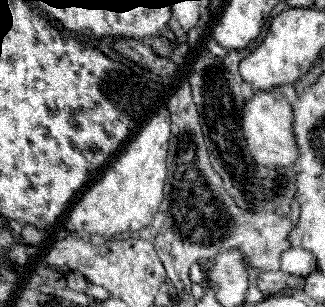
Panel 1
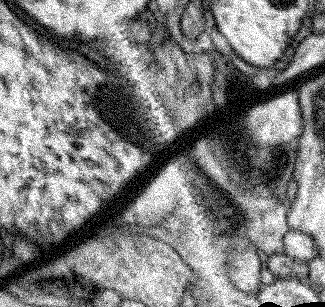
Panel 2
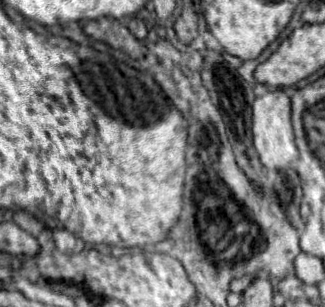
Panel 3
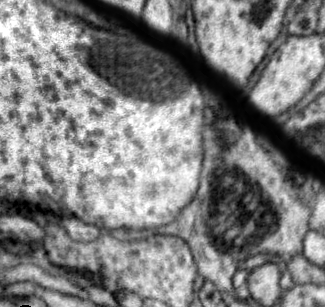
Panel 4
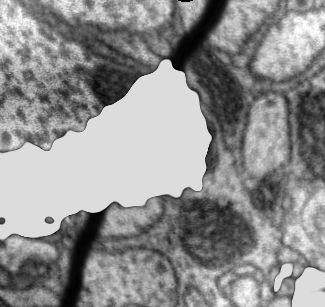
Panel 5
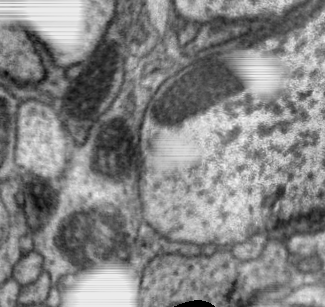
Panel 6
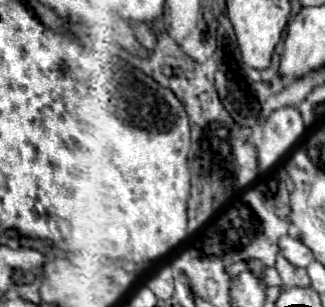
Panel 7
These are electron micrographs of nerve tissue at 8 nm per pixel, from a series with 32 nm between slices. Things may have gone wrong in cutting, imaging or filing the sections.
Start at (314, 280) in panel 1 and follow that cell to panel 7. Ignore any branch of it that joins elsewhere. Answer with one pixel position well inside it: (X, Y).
(321, 278)

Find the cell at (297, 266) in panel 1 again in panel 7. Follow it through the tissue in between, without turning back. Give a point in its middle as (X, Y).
(298, 254)

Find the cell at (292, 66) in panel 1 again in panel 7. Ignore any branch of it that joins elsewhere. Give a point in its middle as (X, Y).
(315, 31)

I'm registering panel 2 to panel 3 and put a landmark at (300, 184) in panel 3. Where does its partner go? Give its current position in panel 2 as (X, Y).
(294, 161)

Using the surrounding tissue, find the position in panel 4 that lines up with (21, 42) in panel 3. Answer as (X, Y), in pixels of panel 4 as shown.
(41, 19)

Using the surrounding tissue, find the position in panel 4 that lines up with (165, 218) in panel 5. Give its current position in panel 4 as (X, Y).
(197, 198)

